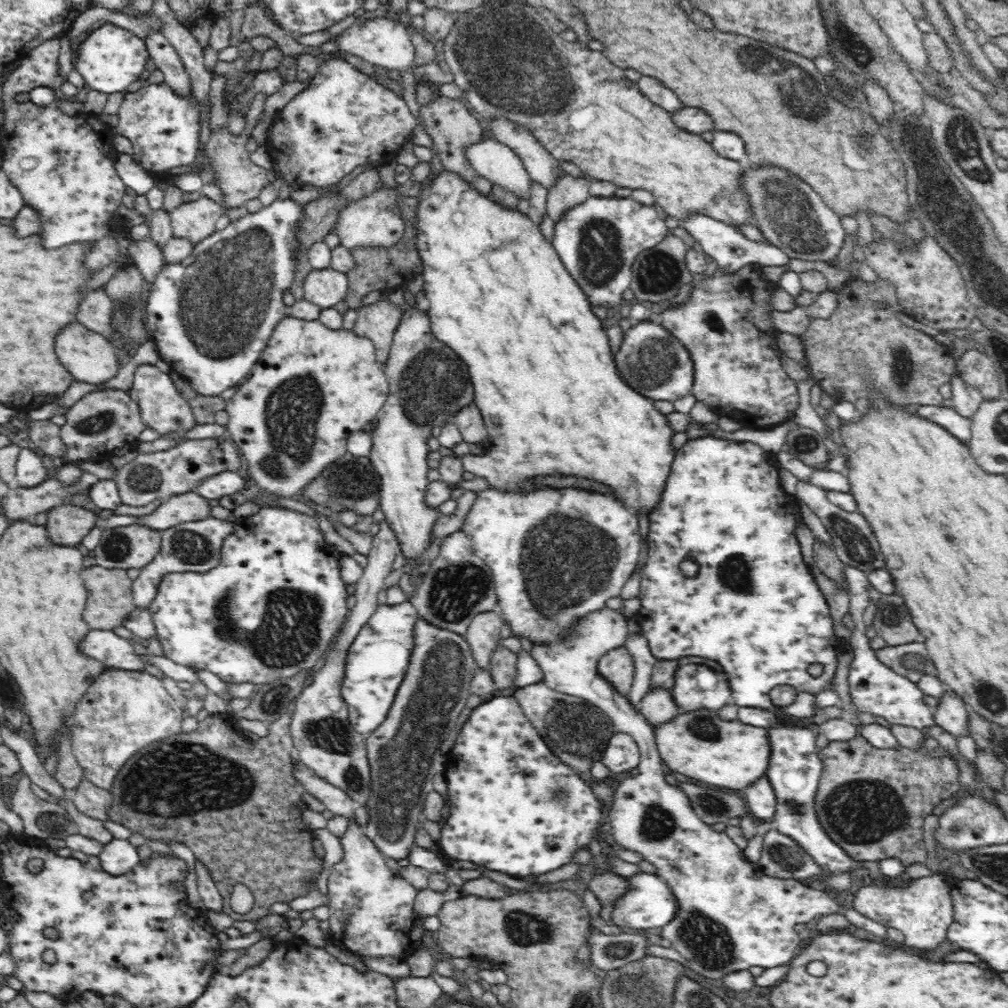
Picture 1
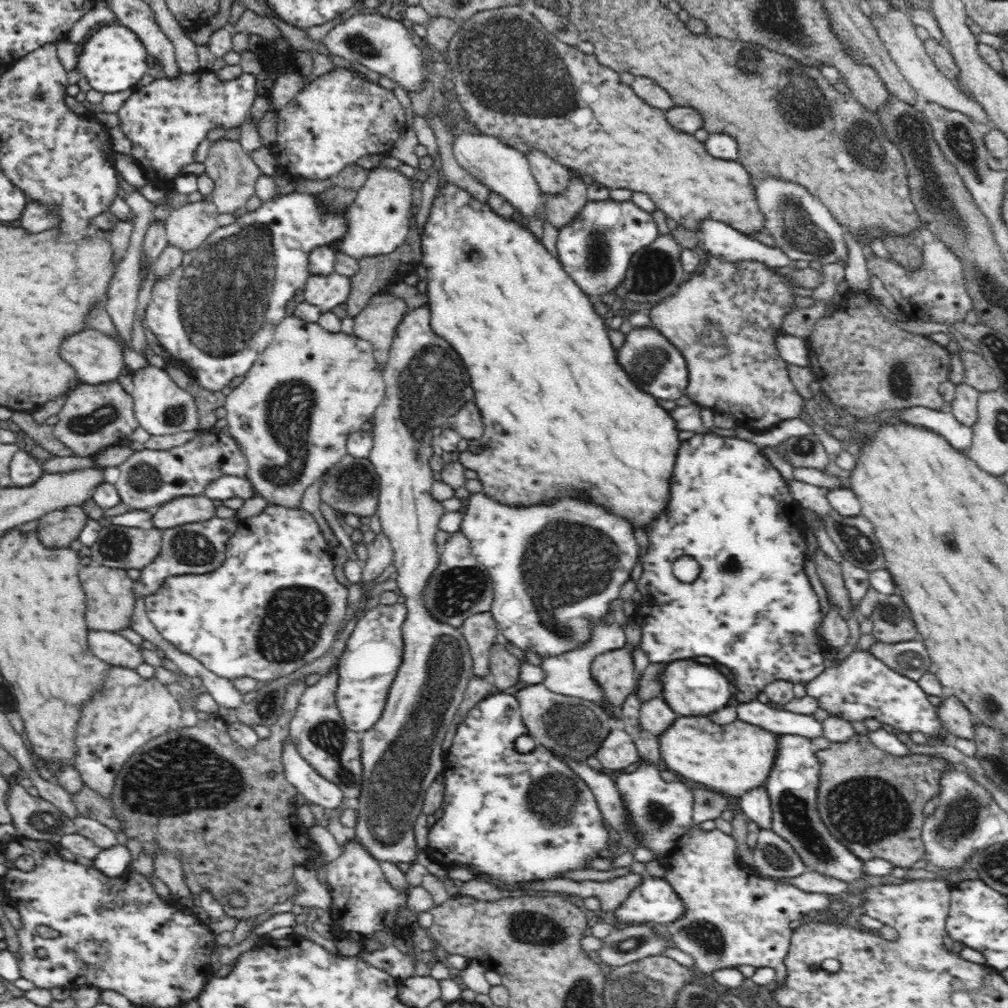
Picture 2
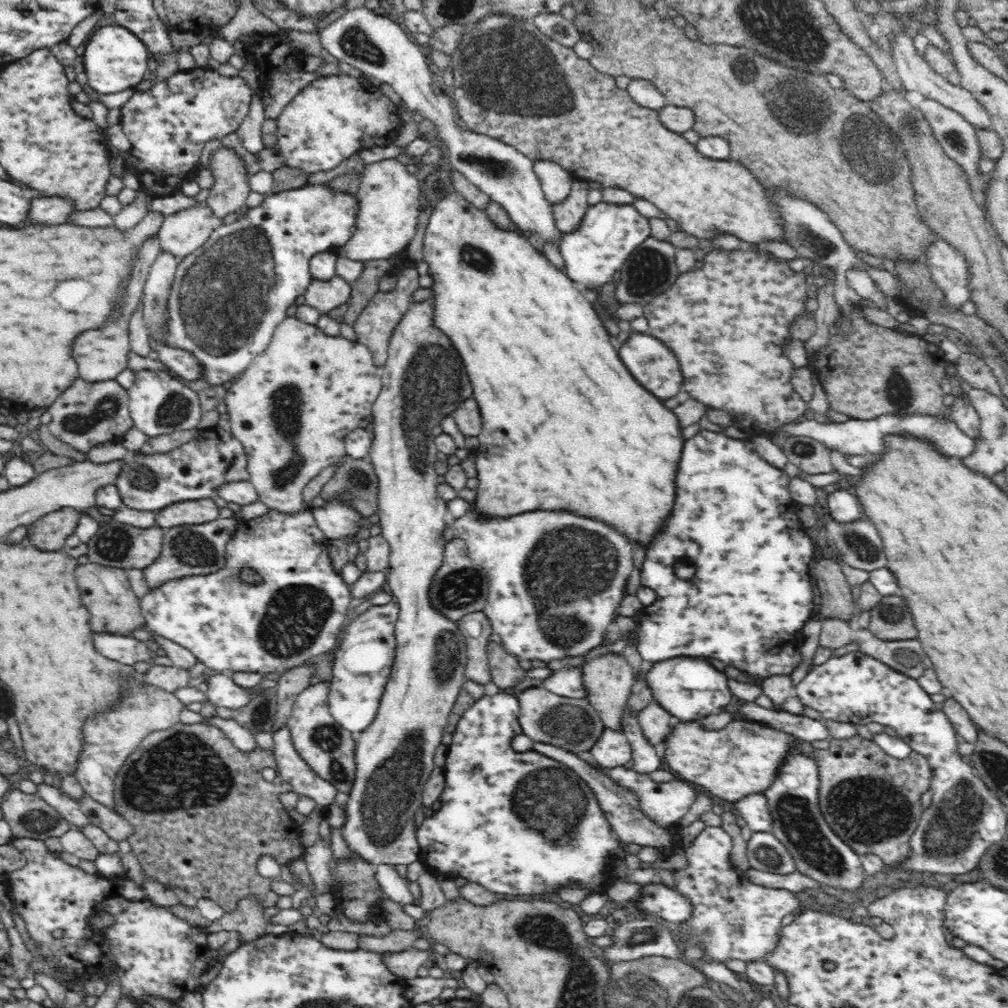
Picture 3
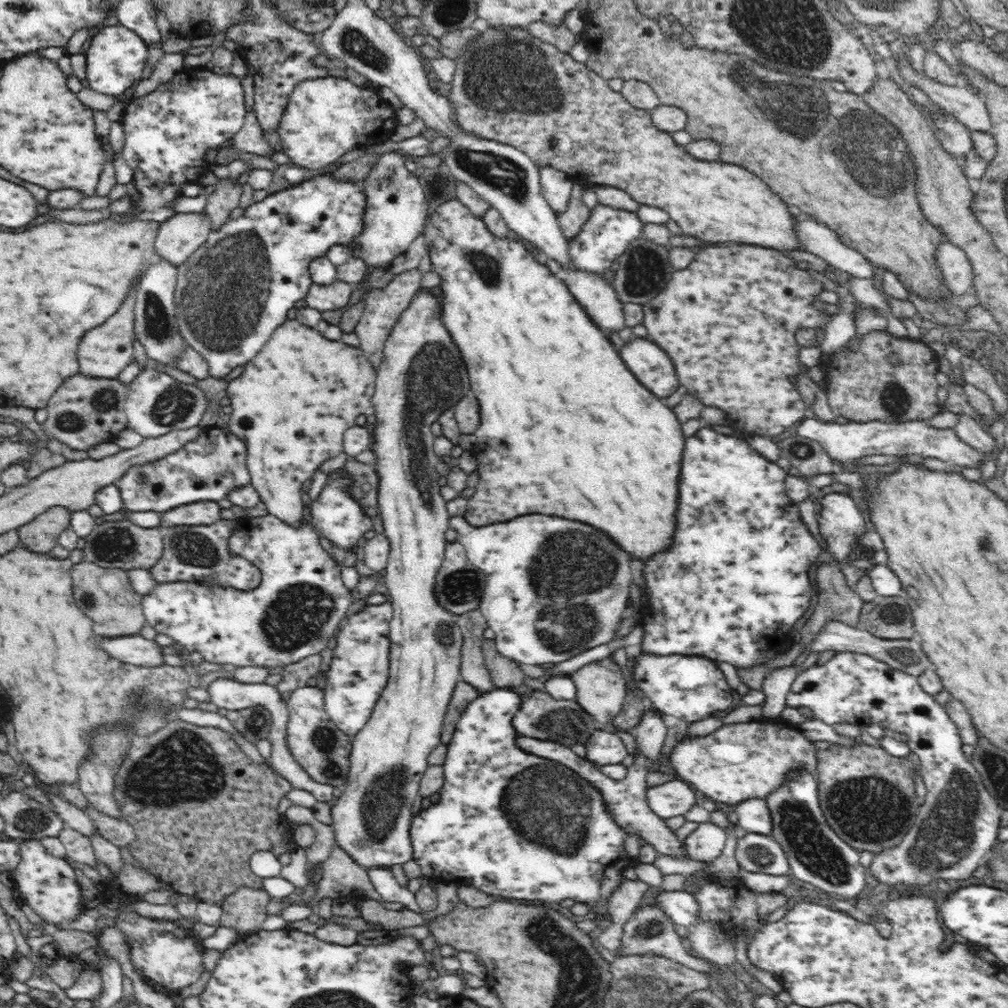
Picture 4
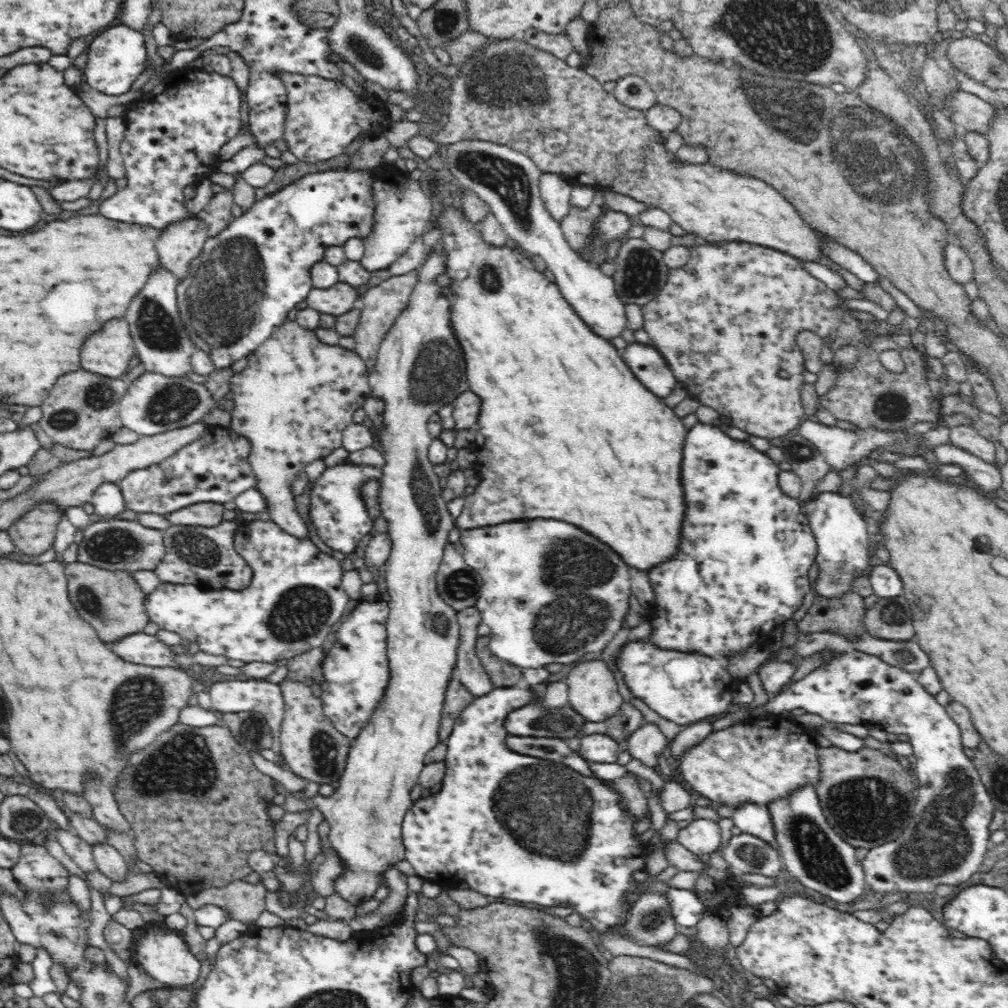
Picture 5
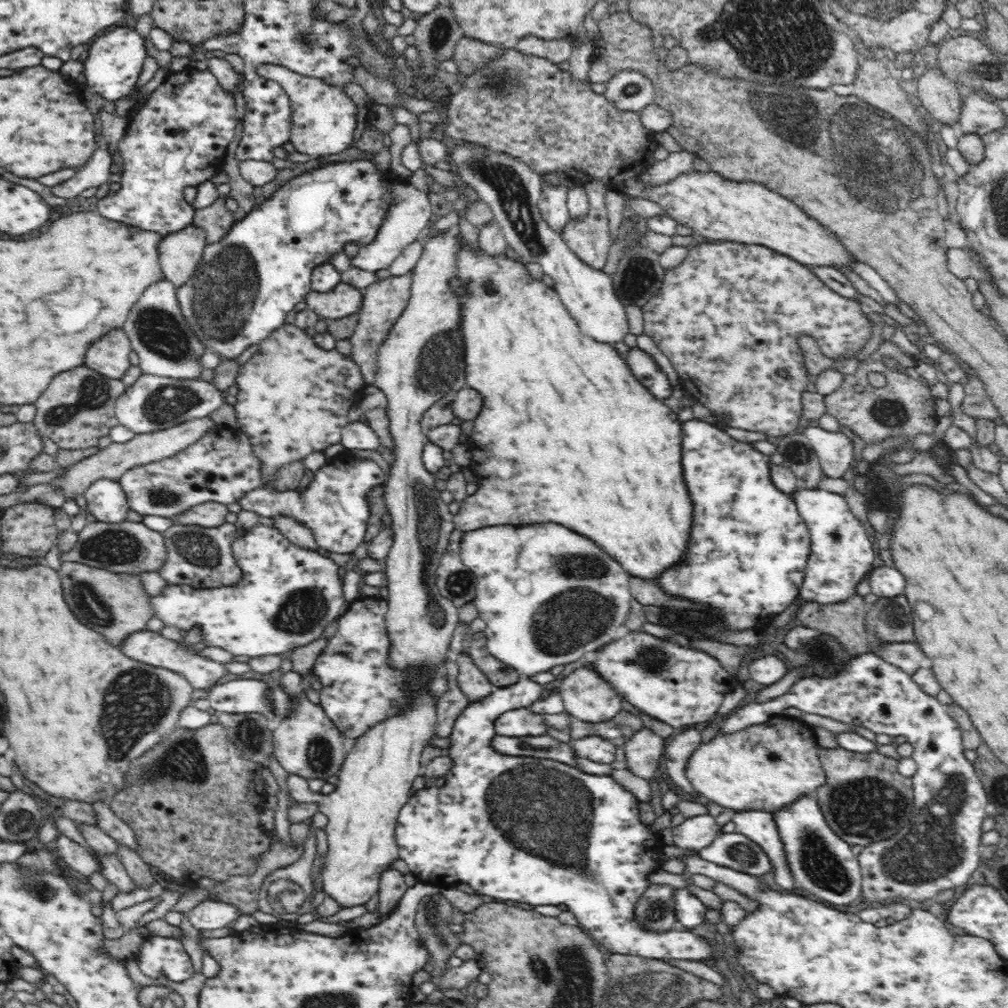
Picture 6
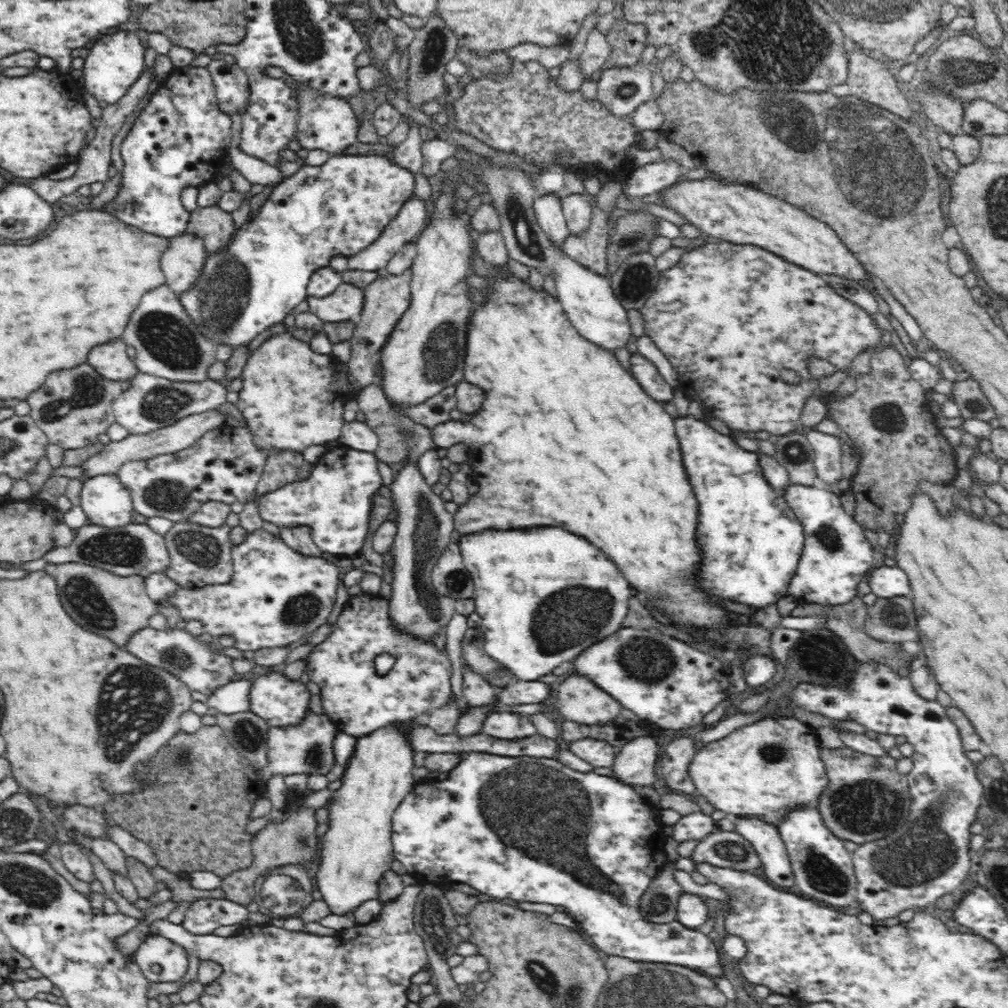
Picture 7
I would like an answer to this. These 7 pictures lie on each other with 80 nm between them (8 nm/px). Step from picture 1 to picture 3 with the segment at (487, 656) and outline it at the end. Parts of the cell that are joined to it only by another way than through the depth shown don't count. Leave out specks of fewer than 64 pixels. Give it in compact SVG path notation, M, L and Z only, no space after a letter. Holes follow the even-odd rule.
M474 612L464 616L460 624L460 630L466 637L466 668L465 679L472 683L485 686L491 682L491 674L486 654L488 638L492 634L490 620L484 612Z

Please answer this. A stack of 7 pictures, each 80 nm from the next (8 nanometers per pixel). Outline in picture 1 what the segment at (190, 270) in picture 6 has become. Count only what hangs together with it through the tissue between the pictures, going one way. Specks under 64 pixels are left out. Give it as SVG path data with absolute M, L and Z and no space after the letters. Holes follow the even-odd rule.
M204 194L194 202L180 204L169 214L172 236L190 244L214 234L214 224L223 216L222 208Z

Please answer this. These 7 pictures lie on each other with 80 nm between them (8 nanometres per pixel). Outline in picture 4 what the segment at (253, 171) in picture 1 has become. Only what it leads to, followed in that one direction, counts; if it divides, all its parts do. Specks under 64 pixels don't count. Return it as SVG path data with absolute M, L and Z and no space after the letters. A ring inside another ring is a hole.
M236 178L220 179L213 193L208 195L205 214L212 221L212 231L218 230L230 219L232 210L239 207L242 185Z

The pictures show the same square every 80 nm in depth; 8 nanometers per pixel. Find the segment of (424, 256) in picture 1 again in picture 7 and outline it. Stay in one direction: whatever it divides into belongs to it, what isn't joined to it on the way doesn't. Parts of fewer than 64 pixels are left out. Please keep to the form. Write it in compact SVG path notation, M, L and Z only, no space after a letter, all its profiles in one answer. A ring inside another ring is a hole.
M492 265L494 276L487 278L490 285L484 289L486 302L474 312L472 324L469 324L470 336L467 334L468 346L466 346L466 366L464 366L464 380L478 384L486 392L486 400L482 406L472 413L469 422L450 419L442 424L437 424L433 429L433 441L438 448L450 448L457 443L466 444L478 452L478 462L472 468L478 468L480 476L475 481L478 484L478 492L466 501L466 504L459 505L458 510L453 514L454 528L462 535L472 535L484 531L486 528L496 530L516 530L526 526L562 526L568 532L574 532L578 536L588 538L594 546L600 550L606 550L604 554L614 560L620 568L620 572L626 576L628 582L632 582L634 588L640 590L642 596L650 598L650 604L658 606L660 610L668 612L670 618L678 626L698 626L698 628L710 628L710 630L722 630L732 628L730 612L722 610L722 602L714 596L706 596L704 592L698 592L692 586L692 574L696 572L696 566L700 564L700 550L694 542L694 532L698 524L698 502L694 498L692 486L688 482L686 470L682 466L682 452L680 452L679 440L674 430L675 418L666 412L667 405L659 403L646 394L640 383L633 377L632 373L620 365L618 359L610 351L604 351L589 340L582 338L582 335L575 330L574 325L567 318L566 311L559 303L559 300L552 297L546 290L535 290L530 287L528 281L520 281L517 277L507 276L508 265L496 267Z

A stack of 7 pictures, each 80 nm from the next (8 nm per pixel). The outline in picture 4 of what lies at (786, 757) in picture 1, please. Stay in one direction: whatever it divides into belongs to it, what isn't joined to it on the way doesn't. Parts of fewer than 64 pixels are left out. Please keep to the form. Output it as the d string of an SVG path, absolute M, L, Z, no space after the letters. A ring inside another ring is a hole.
M798 772L786 788L778 787L774 796L765 799L748 799L735 805L738 826L746 833L756 833L773 837L780 843L790 863L790 874L814 884L831 896L842 896L842 900L852 900L864 894L868 887L866 868L858 859L858 853L842 840L828 825L819 803L818 781L816 774Z

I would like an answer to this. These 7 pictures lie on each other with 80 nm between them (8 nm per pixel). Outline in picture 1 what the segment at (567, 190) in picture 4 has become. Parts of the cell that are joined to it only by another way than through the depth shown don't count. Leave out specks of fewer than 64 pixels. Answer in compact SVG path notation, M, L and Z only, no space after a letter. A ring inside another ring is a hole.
M498 118L494 122L495 140L509 146L520 156L522 164L533 181L550 190L563 174L559 160L556 160L542 144L536 144L527 132L516 131L509 120Z

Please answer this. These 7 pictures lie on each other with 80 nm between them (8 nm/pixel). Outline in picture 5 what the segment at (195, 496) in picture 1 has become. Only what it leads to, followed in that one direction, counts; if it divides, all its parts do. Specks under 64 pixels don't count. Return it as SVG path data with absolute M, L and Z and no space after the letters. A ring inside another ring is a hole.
M198 503L165 515L169 524L213 527L220 524L224 506L218 503Z

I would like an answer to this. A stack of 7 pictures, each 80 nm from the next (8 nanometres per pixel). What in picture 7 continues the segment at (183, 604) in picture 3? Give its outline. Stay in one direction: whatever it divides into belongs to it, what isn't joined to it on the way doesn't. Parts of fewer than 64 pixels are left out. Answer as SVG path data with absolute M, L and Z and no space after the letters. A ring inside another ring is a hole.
M264 529L248 533L242 544L233 546L233 570L227 584L212 584L203 588L190 589L180 587L174 596L158 602L159 607L170 604L178 611L181 620L198 620L202 623L203 633L215 640L228 634L234 638L234 648L238 650L262 650L274 646L289 646L314 633L323 626L330 616L337 588L340 584L340 572L332 562L324 558L308 559L288 548L280 536L274 536Z

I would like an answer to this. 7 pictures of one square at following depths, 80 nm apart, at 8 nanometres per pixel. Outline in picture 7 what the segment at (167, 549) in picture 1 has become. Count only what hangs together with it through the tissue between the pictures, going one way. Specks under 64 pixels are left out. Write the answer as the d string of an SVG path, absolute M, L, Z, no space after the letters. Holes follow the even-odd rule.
M191 521L175 522L164 535L169 549L170 566L163 572L180 587L198 589L212 584L227 584L233 570L233 544L230 541L230 527L224 523L218 528L192 523Z

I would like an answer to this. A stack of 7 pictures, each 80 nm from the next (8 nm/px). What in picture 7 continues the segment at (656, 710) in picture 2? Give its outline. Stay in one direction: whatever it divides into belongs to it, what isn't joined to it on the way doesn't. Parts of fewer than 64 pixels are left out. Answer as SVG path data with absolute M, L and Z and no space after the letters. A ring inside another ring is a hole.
M637 736L622 746L611 765L618 781L630 786L653 784L656 780L654 766L659 756L656 740L657 737Z

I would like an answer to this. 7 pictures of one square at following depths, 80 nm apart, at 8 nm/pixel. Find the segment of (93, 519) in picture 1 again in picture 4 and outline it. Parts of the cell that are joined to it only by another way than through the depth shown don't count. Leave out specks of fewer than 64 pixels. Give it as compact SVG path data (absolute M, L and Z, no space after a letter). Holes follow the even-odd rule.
M64 507L48 508L34 520L18 528L18 541L38 554L58 551L58 536L70 527L70 512Z

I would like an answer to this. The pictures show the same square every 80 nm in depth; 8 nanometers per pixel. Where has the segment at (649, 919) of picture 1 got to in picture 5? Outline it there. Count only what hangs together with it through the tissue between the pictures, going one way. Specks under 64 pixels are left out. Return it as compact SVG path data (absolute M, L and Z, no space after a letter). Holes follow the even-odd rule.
M669 887L665 899L670 905L674 920L680 926L697 926L707 909L696 893L675 887Z

